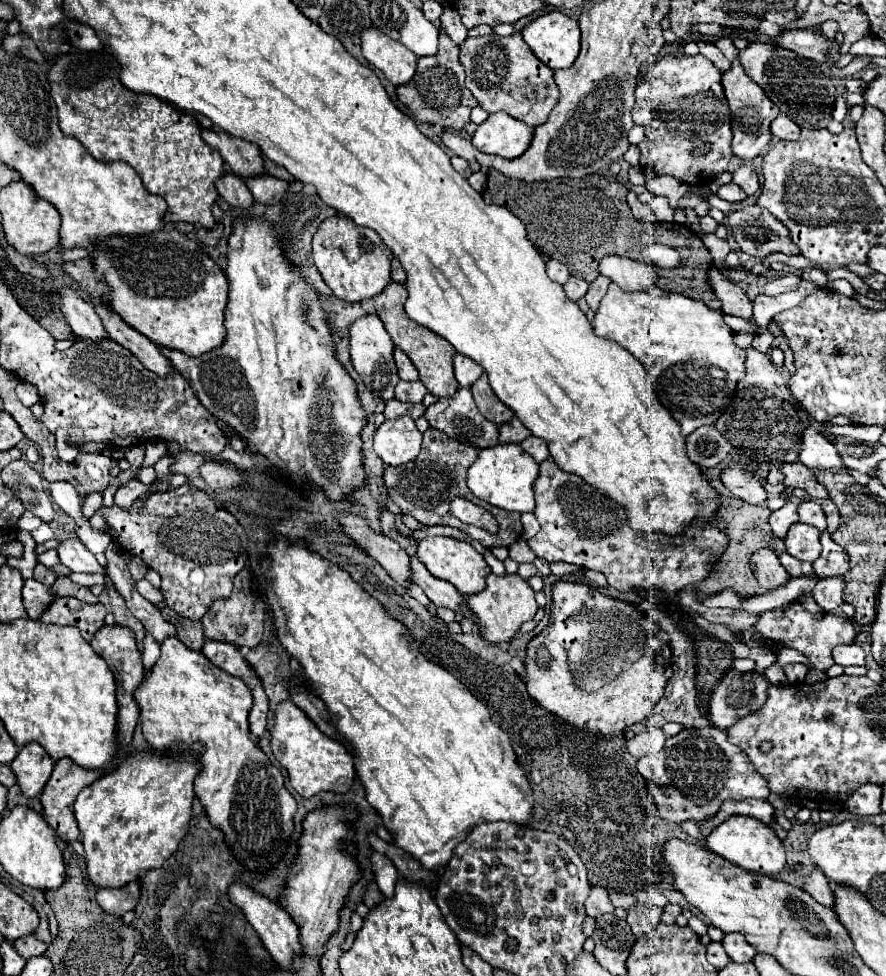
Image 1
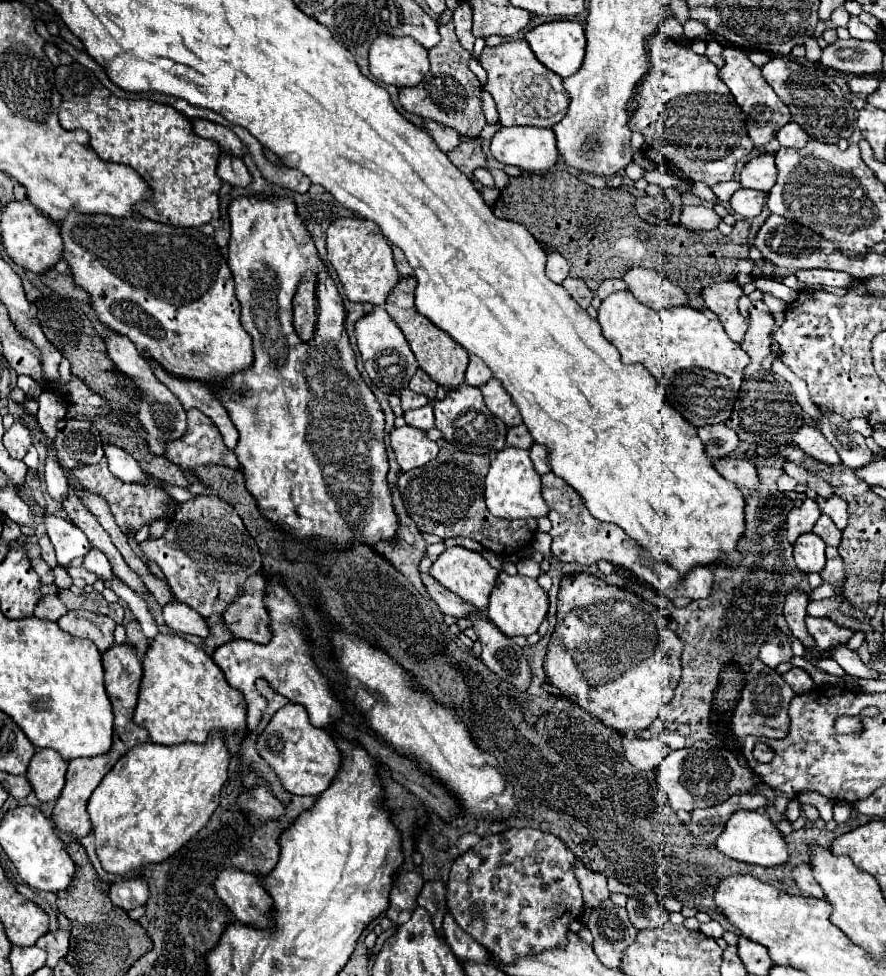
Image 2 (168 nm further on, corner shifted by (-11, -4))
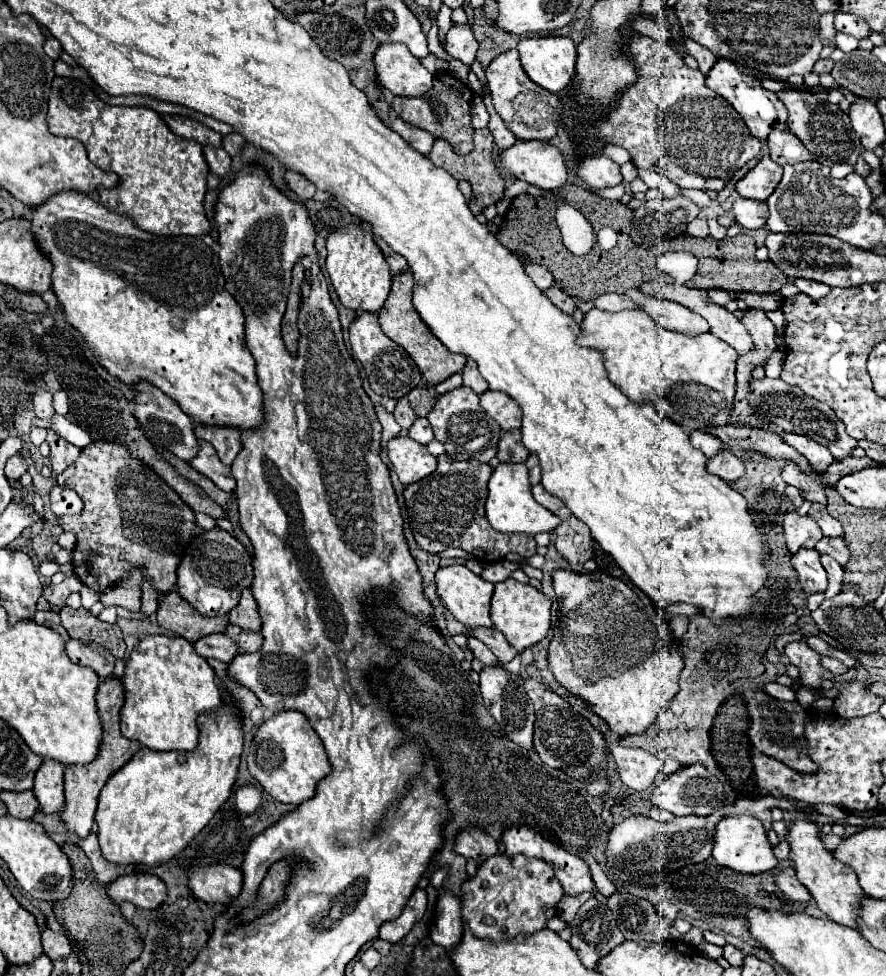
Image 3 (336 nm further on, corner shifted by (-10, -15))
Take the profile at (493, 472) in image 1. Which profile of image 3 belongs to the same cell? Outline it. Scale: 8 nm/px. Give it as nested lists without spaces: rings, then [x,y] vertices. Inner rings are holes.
[[[499,464],[489,480],[489,496],[487,496],[487,518],[495,530],[501,532],[523,532],[523,534],[537,534],[537,532],[553,532],[561,518],[543,508],[531,496],[529,484],[529,470],[525,464]]]

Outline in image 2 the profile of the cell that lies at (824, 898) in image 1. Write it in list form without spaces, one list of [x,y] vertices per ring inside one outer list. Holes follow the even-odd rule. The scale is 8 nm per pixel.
[[[798,865],[798,867],[794,867],[792,869],[792,879],[804,891],[804,895],[810,895],[810,897],[816,897],[816,899],[824,897],[822,887],[818,885],[818,881],[814,881],[814,873],[812,873],[810,865]]]

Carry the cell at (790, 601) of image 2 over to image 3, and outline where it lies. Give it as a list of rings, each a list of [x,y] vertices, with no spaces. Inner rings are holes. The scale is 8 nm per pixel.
[[[789,642],[785,646],[785,656],[789,664],[799,668],[799,684],[809,690],[819,690],[825,678],[835,678],[821,666],[821,656],[813,652],[805,642]]]

